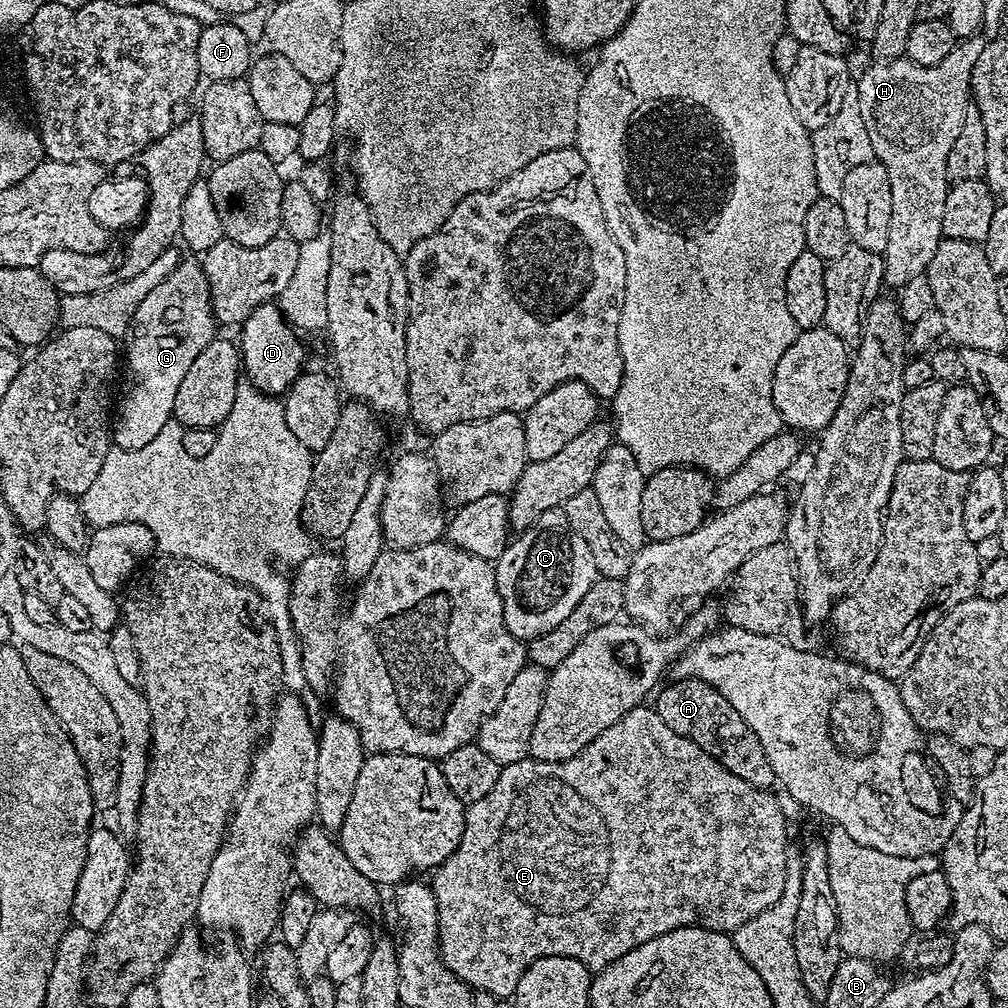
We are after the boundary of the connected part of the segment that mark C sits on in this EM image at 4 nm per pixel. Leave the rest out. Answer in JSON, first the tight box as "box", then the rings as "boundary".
{"box":[494,508,598,642],"boundary":[[[560,508],[542,514],[532,527],[519,533],[494,567],[498,594],[502,594],[506,630],[525,642],[554,630],[558,622],[566,619],[570,610],[582,602],[586,590],[590,590],[598,578],[590,546],[574,534]]]}

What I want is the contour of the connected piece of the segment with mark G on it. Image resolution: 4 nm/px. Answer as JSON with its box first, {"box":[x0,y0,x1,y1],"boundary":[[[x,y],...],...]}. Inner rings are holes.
{"box":[114,258,218,450],"boundary":[[[188,258],[181,259],[179,266],[175,271],[171,272],[165,280],[160,282],[158,286],[154,286],[154,290],[150,290],[150,294],[146,294],[146,298],[142,300],[138,306],[138,310],[132,316],[132,326],[130,329],[130,337],[132,341],[128,344],[128,372],[132,375],[132,385],[128,388],[128,393],[124,396],[124,401],[119,401],[118,404],[118,419],[114,424],[114,444],[122,447],[123,450],[142,450],[157,438],[162,431],[162,426],[166,422],[173,419],[172,411],[174,410],[174,401],[178,399],[178,389],[182,386],[182,381],[186,379],[186,374],[190,371],[190,365],[194,363],[194,358],[198,358],[198,354],[202,354],[202,350],[206,350],[206,346],[211,340],[217,339],[218,321],[216,312],[212,309],[212,287],[208,281],[208,275],[204,272],[203,263],[199,259],[188,260]]]}

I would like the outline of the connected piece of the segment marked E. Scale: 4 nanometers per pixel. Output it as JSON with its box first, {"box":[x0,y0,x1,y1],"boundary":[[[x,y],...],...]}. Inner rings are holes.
{"box":[430,707,790,998],"boundary":[[[655,707],[632,708],[574,758],[566,758],[562,762],[525,758],[503,765],[498,782],[494,782],[494,790],[490,790],[486,798],[478,798],[478,802],[467,805],[460,845],[451,858],[430,876],[440,914],[440,954],[448,969],[469,988],[503,998],[515,993],[531,964],[547,956],[574,958],[593,973],[598,973],[610,966],[610,962],[622,958],[622,954],[630,954],[630,950],[642,946],[642,942],[650,942],[650,938],[658,938],[670,930],[698,927],[734,933],[738,926],[758,918],[762,910],[770,910],[770,906],[782,898],[790,863],[784,849],[784,827],[784,815],[771,791],[742,782],[738,774],[730,774],[730,770],[706,754],[702,746],[690,738],[682,738],[682,734],[674,734],[674,730],[658,718]]]}

